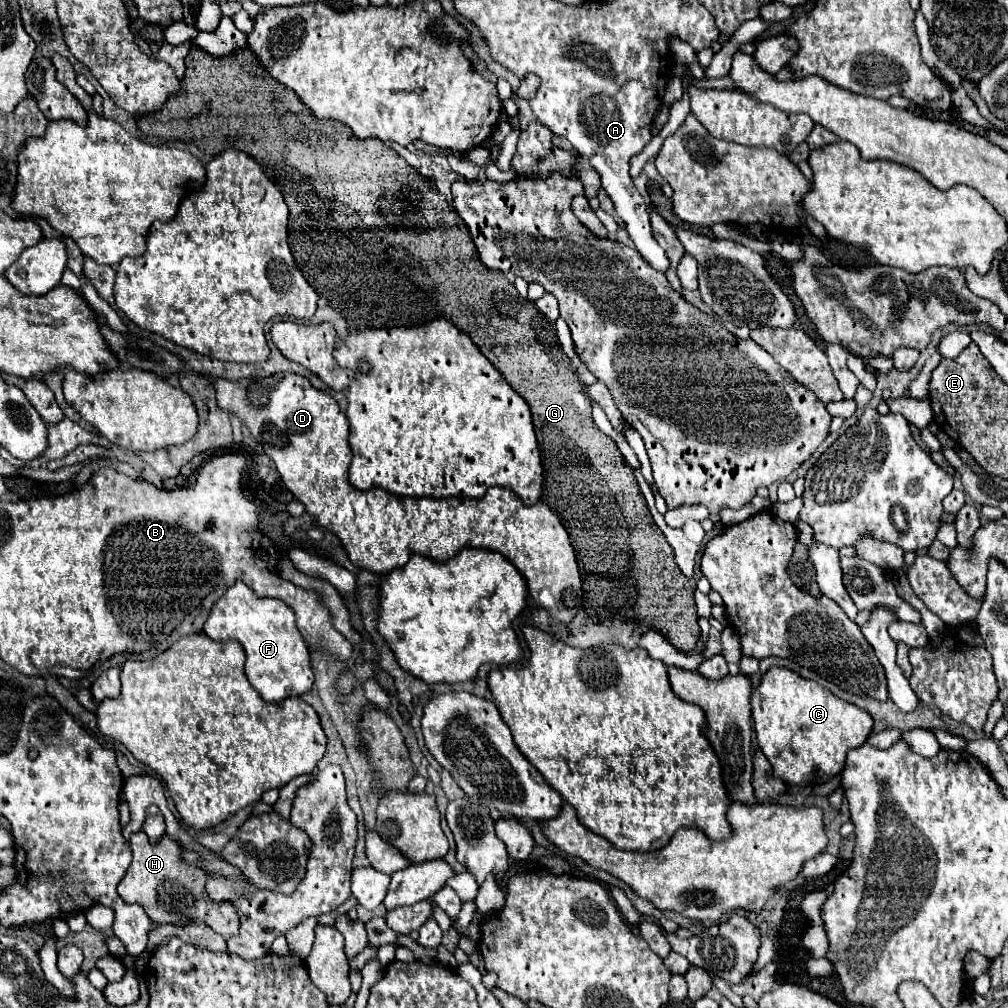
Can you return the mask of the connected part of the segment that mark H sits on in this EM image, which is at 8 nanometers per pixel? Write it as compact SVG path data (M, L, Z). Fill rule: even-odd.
M145 832L131 834L131 850L133 850L133 862L125 874L125 878L119 882L117 892L127 904L139 904L145 908L147 916L155 924L175 924L185 926L189 920L201 920L209 928L213 928L217 934L229 938L235 936L239 930L239 916L231 902L215 902L205 890L207 874L205 870L189 864L183 860L181 846L169 838L167 834L161 836L157 844L151 844Z

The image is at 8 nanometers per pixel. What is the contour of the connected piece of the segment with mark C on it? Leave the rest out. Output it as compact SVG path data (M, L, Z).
M773 666L763 674L759 686L751 694L751 708L753 708L757 744L771 762L773 774L777 774L777 778L781 778L785 784L795 786L819 784L827 782L833 776L839 776L845 766L847 752L861 746L873 730L873 718L869 712L837 698L817 682L801 678L797 672L783 666Z

